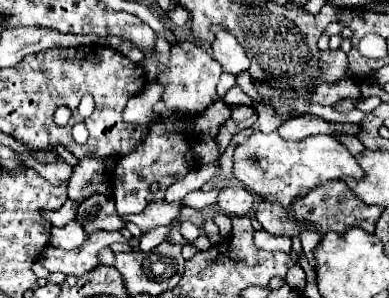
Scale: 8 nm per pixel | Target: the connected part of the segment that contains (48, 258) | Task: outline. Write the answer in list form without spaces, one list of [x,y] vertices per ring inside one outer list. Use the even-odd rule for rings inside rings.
[[[96,231],[90,233],[84,245],[76,251],[66,251],[58,247],[48,247],[42,251],[42,265],[48,271],[60,271],[64,275],[84,275],[98,267],[98,253],[104,247],[118,243],[118,233]]]

